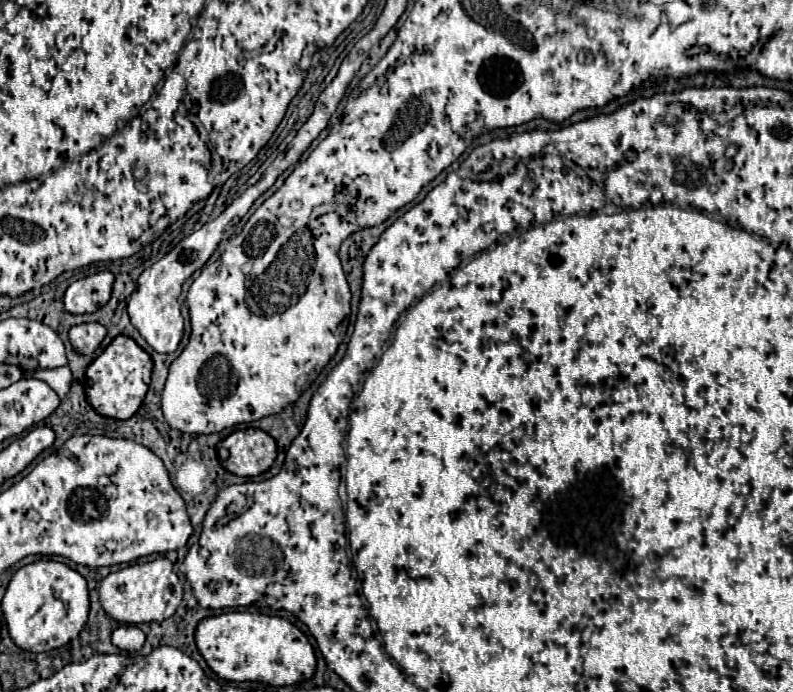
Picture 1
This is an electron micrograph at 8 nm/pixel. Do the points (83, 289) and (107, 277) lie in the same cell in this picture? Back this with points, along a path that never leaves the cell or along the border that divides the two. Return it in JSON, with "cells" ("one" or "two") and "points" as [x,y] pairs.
{"cells":"one","points":[[94,279]]}

